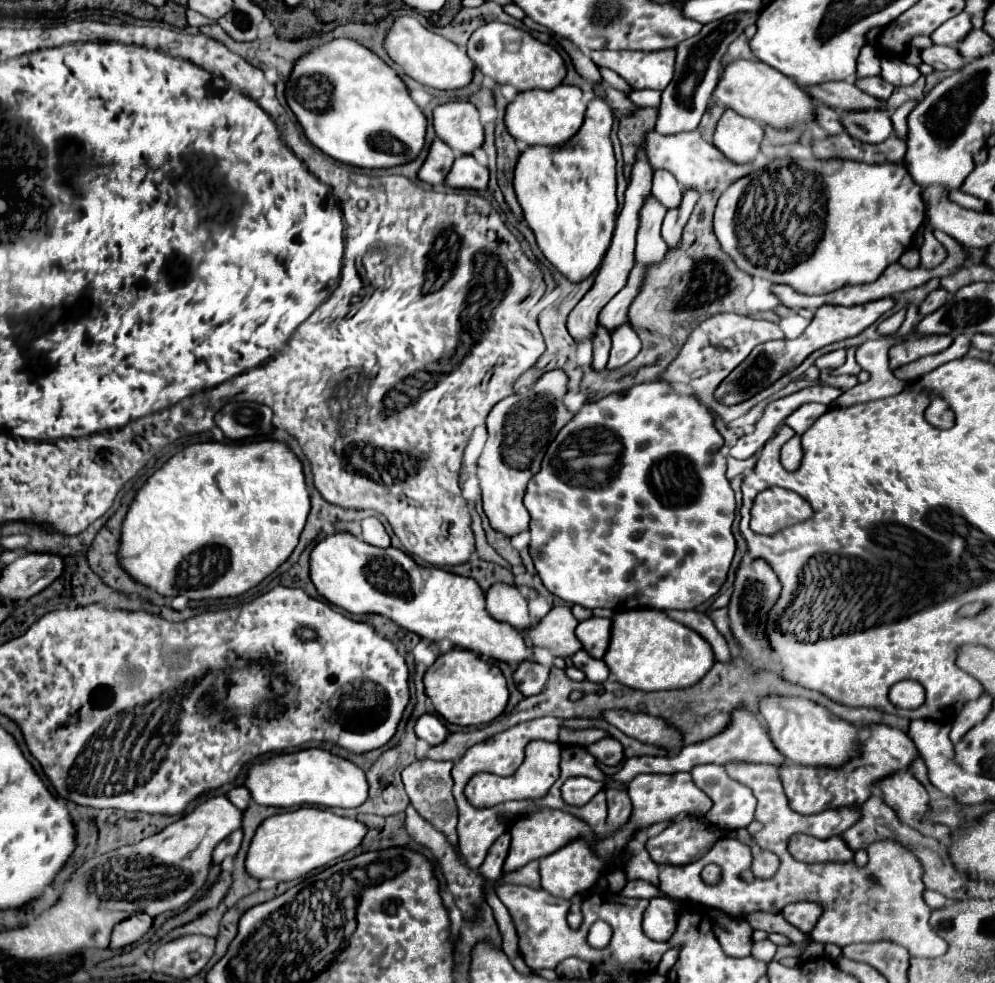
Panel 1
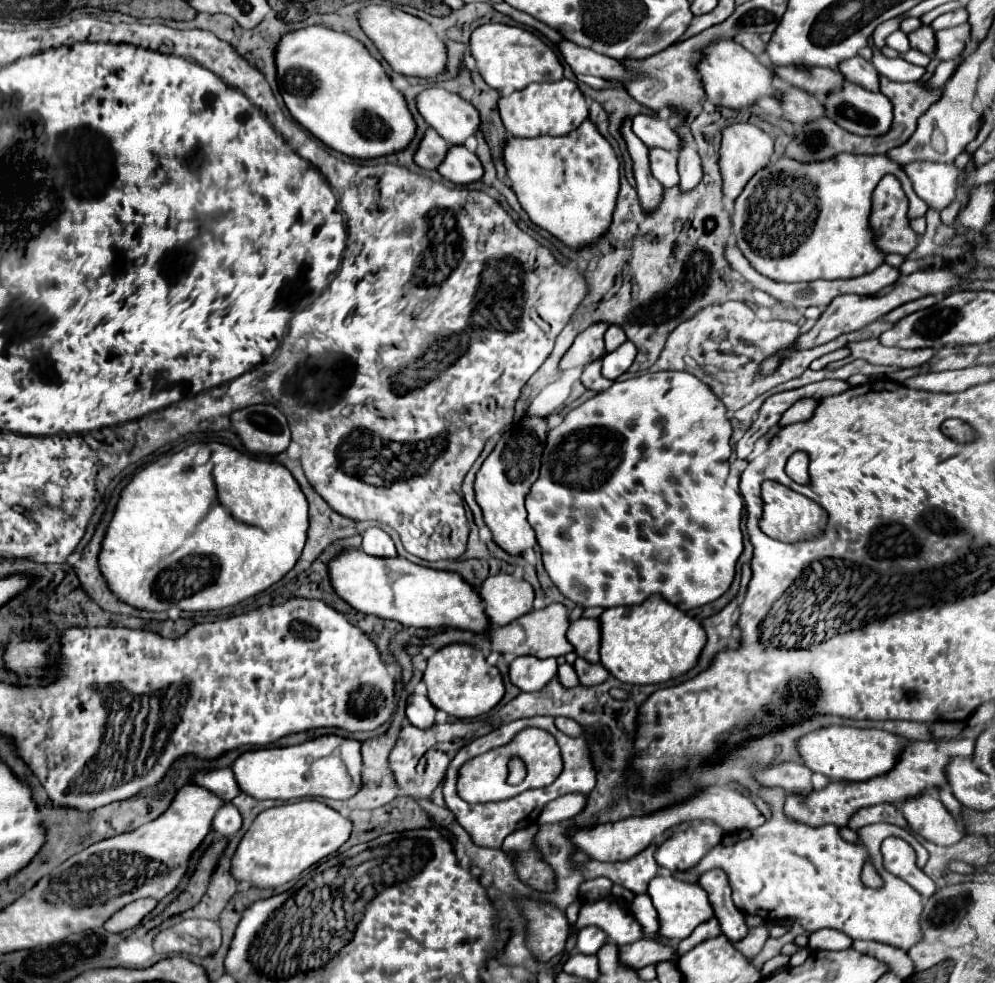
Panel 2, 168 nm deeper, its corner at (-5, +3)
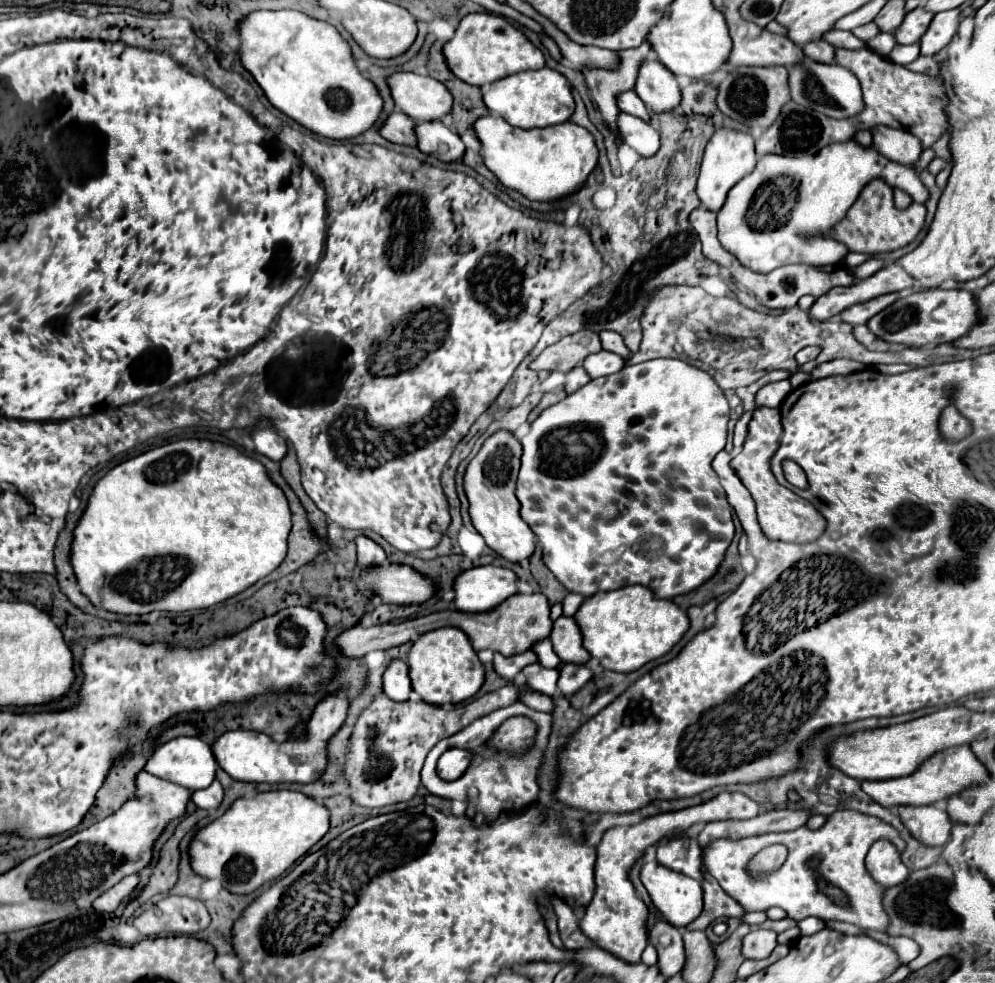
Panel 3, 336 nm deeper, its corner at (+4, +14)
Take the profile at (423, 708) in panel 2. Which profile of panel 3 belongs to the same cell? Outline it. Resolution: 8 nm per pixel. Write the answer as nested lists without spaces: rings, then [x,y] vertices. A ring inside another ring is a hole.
[[[394,660],[384,672],[384,694],[394,702],[406,702],[412,696],[412,682],[404,660]]]

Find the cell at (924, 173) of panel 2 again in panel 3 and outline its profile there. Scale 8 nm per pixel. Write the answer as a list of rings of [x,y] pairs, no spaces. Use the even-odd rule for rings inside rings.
[[[876,126],[872,130],[872,134],[874,134],[874,148],[880,154],[884,154],[886,158],[890,158],[898,164],[916,168],[916,162],[924,150],[916,136],[912,136],[904,130],[892,130],[886,126]]]

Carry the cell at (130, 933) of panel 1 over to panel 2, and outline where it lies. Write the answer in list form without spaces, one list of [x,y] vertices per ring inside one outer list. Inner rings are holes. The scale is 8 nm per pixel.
[[[147,897],[147,899],[137,899],[129,905],[125,905],[123,909],[115,911],[113,917],[109,917],[105,921],[105,929],[111,931],[111,933],[121,933],[121,931],[127,931],[127,929],[133,929],[135,925],[139,925],[139,921],[151,913],[155,909],[157,901]]]

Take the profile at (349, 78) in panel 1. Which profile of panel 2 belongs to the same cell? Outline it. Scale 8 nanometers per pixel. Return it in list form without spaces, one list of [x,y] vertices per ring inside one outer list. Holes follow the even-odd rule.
[[[313,25],[285,33],[277,41],[275,67],[279,93],[291,117],[309,133],[313,133],[319,141],[323,141],[327,147],[355,159],[375,159],[381,155],[401,151],[413,139],[415,121],[405,105],[403,95],[391,85],[381,63],[373,59],[371,53],[357,39],[327,29],[323,25]]]

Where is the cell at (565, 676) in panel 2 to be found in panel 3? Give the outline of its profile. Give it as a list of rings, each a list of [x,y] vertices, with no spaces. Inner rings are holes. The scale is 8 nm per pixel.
[[[532,664],[524,670],[524,680],[526,684],[536,690],[536,692],[542,692],[546,696],[554,696],[558,692],[558,678],[560,678],[560,672],[556,668],[544,668],[540,664]]]

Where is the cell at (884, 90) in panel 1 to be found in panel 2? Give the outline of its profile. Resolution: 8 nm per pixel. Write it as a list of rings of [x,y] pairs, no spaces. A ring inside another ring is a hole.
[[[855,55],[847,61],[841,61],[839,65],[839,73],[847,79],[853,81],[857,85],[863,85],[869,91],[879,91],[879,73],[875,71],[875,67],[865,61],[861,55]]]

